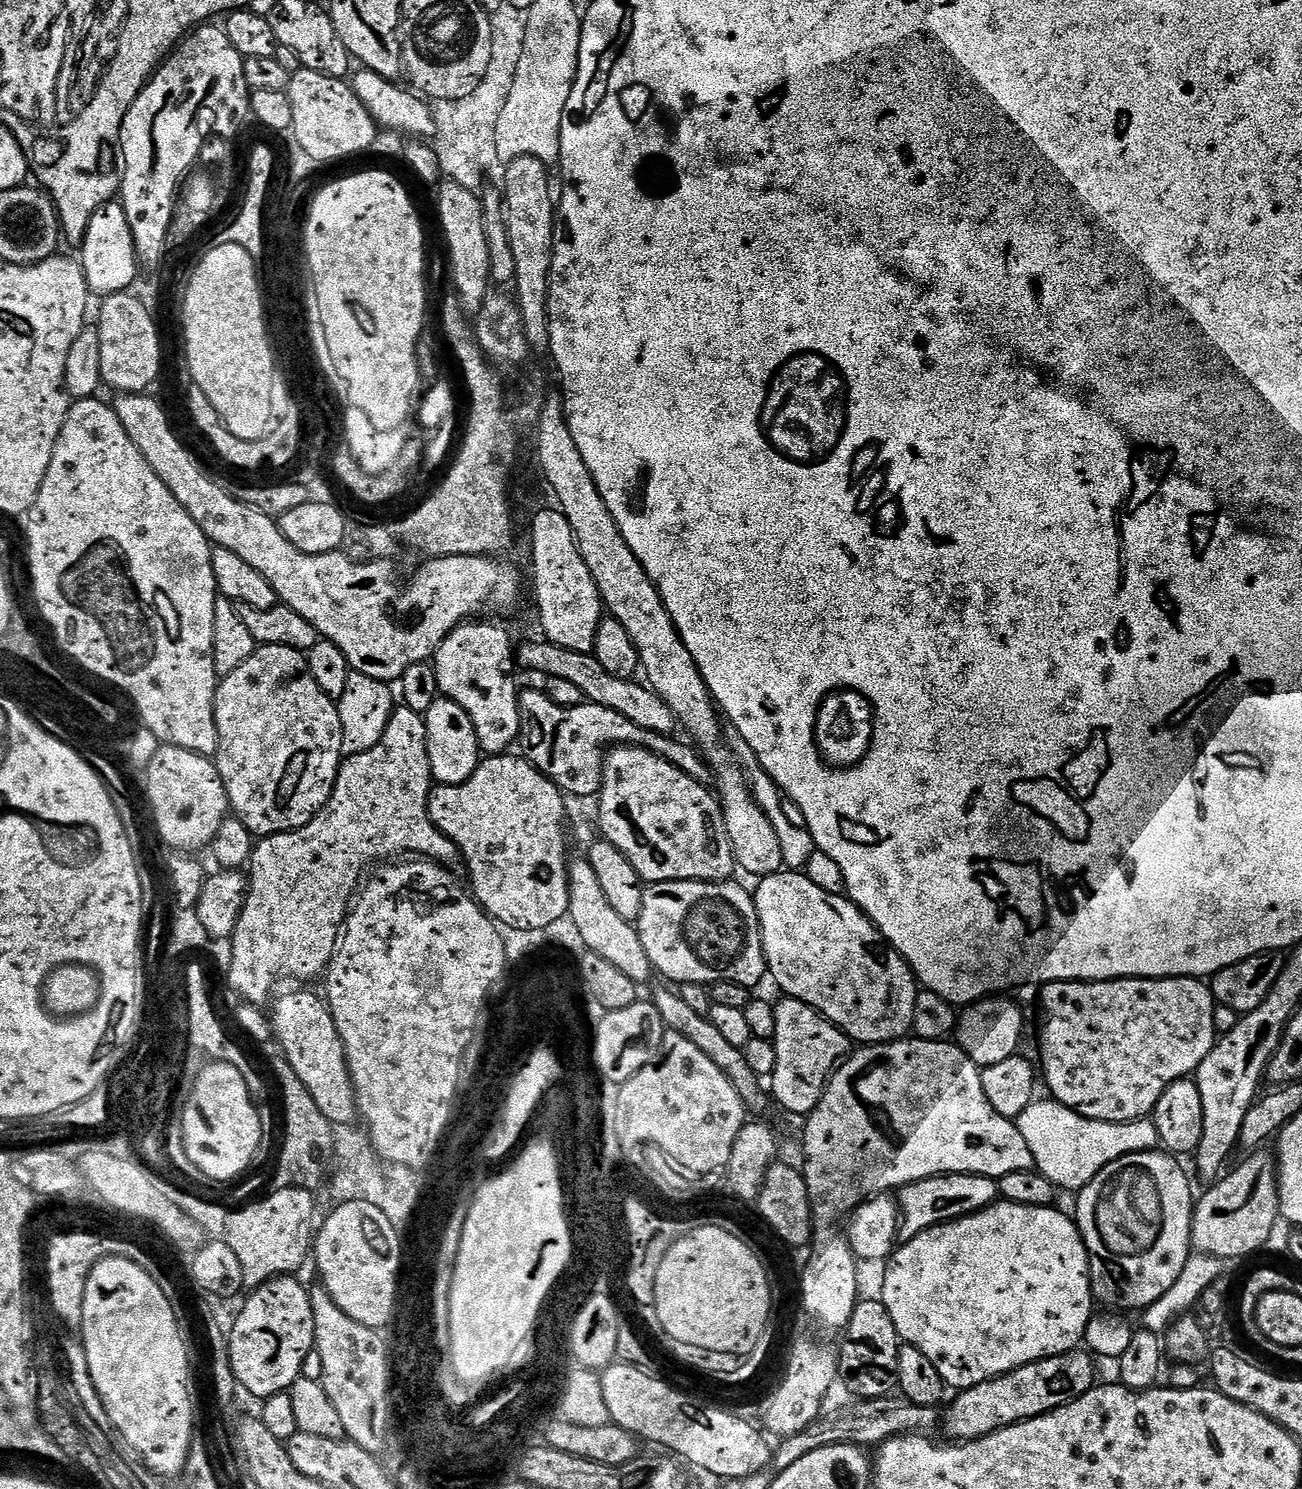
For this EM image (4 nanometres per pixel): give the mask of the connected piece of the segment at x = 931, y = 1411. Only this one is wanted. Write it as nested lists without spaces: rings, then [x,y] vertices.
[[[885,1398],[882,1400],[862,1400],[857,1399],[848,1408],[842,1409],[842,1411],[838,1413],[834,1413],[832,1415],[821,1415],[819,1419],[813,1422],[812,1425],[808,1426],[806,1429],[802,1430],[801,1433],[794,1434],[793,1436],[785,1436],[783,1439],[779,1441],[775,1445],[773,1454],[772,1454],[772,1463],[770,1465],[771,1471],[773,1473],[781,1472],[782,1470],[786,1470],[790,1466],[794,1466],[794,1462],[798,1462],[798,1458],[806,1458],[806,1454],[811,1454],[814,1450],[822,1450],[822,1446],[834,1446],[835,1444],[858,1444],[861,1446],[869,1446],[868,1444],[873,1444],[873,1446],[879,1446],[885,1444],[887,1440],[893,1440],[896,1436],[906,1436],[909,1434],[919,1433],[921,1430],[928,1430],[924,1428],[932,1428],[936,1424],[938,1424],[938,1412],[936,1408],[923,1408],[922,1406],[918,1406],[917,1404],[912,1404],[908,1400],[903,1398]]]

